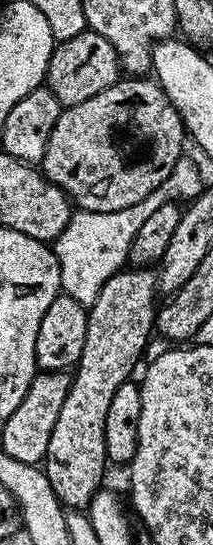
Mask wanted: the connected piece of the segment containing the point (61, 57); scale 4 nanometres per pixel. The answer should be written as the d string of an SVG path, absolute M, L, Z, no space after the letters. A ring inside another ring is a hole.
M86 29L79 37L62 39L53 48L53 56L49 62L47 86L55 93L62 108L79 105L79 101L88 101L95 93L103 93L111 85L122 78L121 62L107 37L99 37L99 33Z

